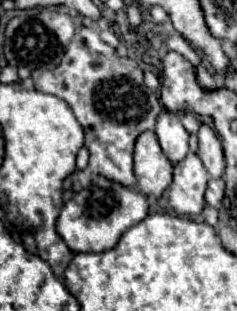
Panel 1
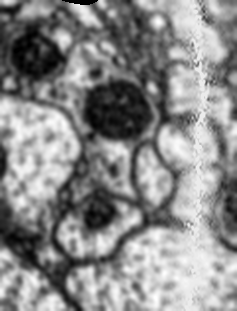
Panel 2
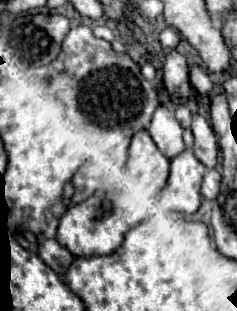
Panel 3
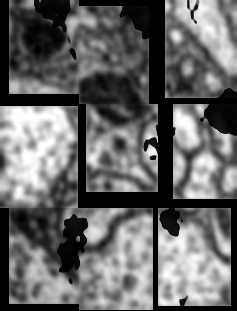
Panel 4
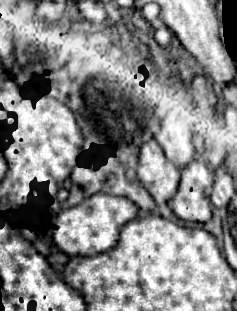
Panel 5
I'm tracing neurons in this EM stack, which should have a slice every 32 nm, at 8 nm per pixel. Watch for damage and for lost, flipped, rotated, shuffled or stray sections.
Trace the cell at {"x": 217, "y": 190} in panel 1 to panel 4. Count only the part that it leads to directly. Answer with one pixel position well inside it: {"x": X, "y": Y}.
{"x": 231, "y": 182}

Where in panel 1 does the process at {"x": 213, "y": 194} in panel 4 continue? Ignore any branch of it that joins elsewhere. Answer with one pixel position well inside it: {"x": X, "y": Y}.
{"x": 186, "y": 195}

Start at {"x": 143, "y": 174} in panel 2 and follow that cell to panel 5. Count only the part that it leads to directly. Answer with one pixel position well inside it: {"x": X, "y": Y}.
{"x": 162, "y": 179}

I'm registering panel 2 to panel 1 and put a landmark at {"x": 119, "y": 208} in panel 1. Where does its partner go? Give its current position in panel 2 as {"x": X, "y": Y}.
{"x": 119, "y": 218}

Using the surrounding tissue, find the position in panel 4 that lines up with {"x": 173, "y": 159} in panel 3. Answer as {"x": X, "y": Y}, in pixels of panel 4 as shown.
{"x": 192, "y": 155}

